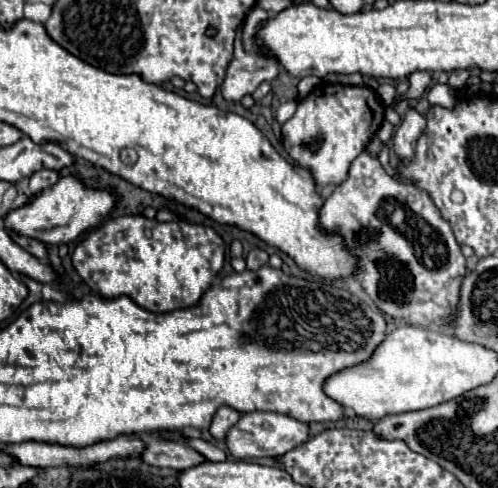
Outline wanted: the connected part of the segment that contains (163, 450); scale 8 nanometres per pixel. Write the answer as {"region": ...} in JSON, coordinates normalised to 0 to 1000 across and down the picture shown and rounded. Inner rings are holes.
{"region":[[[299,891],[291,895],[291,908],[295,912],[283,941],[311,957],[343,957],[367,965],[416,945],[404,928],[396,928],[367,904],[331,904],[331,900],[315,900],[311,891]]]}

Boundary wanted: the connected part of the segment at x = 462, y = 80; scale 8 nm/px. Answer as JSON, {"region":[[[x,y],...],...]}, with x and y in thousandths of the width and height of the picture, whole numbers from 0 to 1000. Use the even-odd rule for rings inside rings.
{"region":[[[942,141],[906,145],[906,150],[902,150],[902,174],[906,174],[910,182],[926,182],[926,178],[934,178],[934,170],[938,170],[942,154],[946,154],[946,145],[942,145]]]}

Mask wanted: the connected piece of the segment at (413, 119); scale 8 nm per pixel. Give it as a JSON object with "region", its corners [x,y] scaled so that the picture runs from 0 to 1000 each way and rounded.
{"region":[[[821,219],[805,244],[805,256],[793,264],[793,277],[789,277],[789,305],[801,318],[801,326],[813,326],[813,330],[825,326],[837,281],[849,273],[849,264],[853,264],[853,240],[845,240],[845,232]]]}

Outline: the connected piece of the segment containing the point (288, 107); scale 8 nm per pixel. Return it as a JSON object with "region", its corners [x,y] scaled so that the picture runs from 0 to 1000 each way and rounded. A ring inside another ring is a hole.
{"region":[[[576,207],[576,211],[568,211],[568,215],[556,223],[556,248],[568,256],[568,252],[592,232],[592,223],[596,223],[596,211],[592,211],[592,207]]]}

